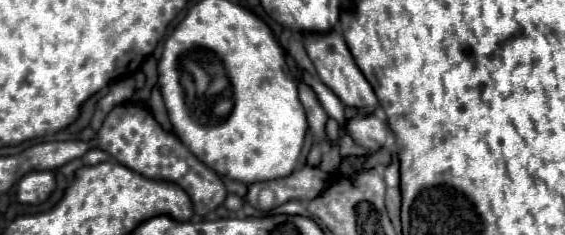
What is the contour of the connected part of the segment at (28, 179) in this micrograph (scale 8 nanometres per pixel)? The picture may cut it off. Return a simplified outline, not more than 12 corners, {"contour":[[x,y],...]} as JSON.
{"contour":[[50,170],[28,172],[18,182],[18,200],[42,204],[56,188]]}

